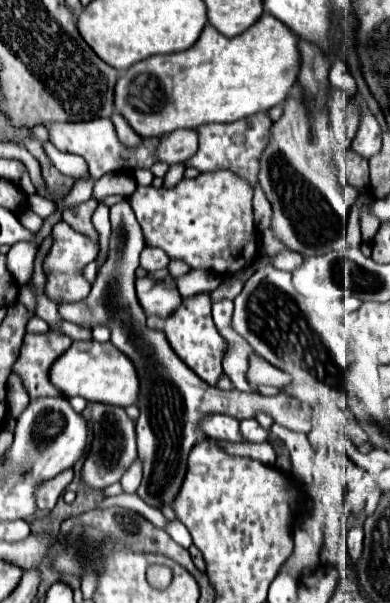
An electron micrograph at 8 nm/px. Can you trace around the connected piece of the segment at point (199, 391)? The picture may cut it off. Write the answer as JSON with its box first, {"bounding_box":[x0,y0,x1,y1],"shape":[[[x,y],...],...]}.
{"bounding_box":[58,200,310,508],"shape":[[[126,200],[110,208],[110,222],[112,234],[108,242],[108,258],[98,268],[98,276],[92,284],[90,296],[78,304],[60,304],[58,314],[62,316],[62,320],[88,330],[94,326],[108,326],[112,332],[112,344],[132,360],[140,378],[140,392],[136,402],[136,406],[140,408],[140,418],[136,420],[136,436],[138,456],[144,462],[144,478],[136,494],[146,504],[160,508],[162,504],[172,504],[172,498],[176,498],[176,490],[180,490],[180,482],[186,474],[188,454],[200,438],[196,422],[204,414],[218,412],[234,416],[236,420],[244,420],[256,418],[258,412],[266,412],[280,426],[296,432],[310,432],[310,408],[308,404],[302,404],[284,392],[280,392],[278,396],[262,396],[258,392],[250,394],[236,388],[220,390],[208,386],[204,380],[192,374],[192,370],[184,362],[180,362],[178,354],[168,344],[166,334],[162,330],[146,328],[146,314],[134,290],[138,258],[146,244],[142,228]]]}

